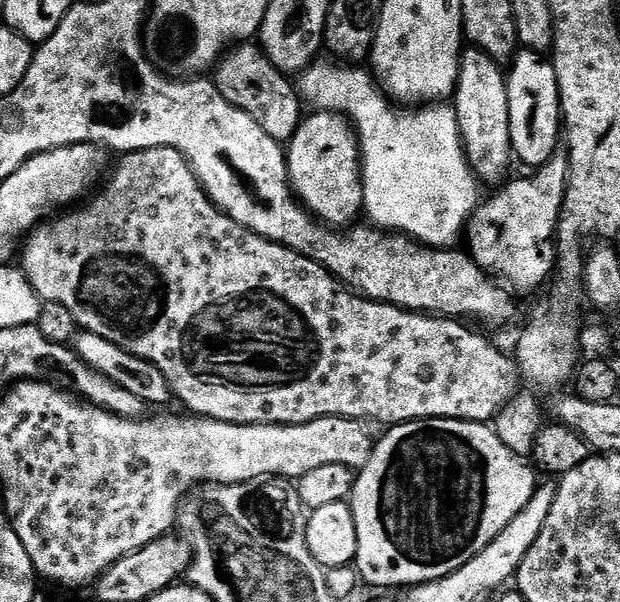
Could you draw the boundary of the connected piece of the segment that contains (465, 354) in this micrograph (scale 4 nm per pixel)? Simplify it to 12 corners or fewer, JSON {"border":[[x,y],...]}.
{"border":[[170,147],[22,245],[189,414],[488,423],[515,360],[234,223]]}

